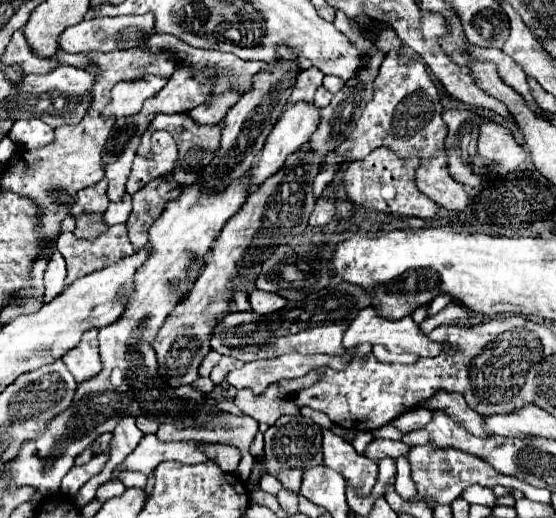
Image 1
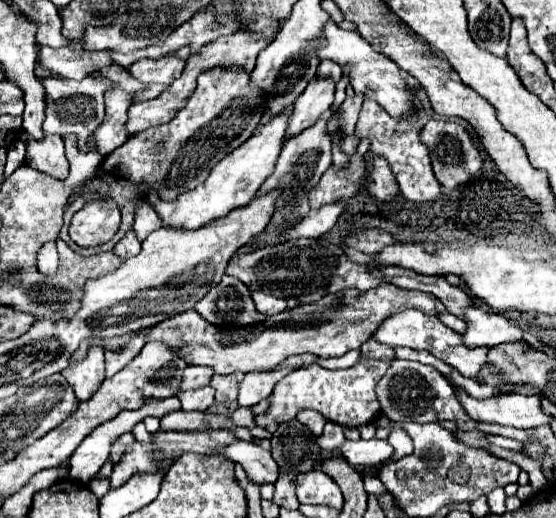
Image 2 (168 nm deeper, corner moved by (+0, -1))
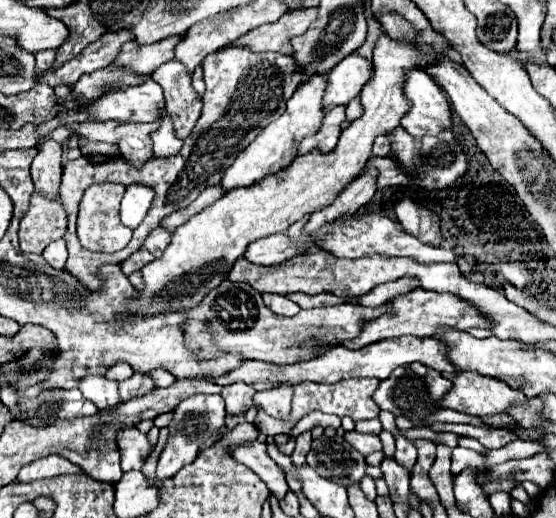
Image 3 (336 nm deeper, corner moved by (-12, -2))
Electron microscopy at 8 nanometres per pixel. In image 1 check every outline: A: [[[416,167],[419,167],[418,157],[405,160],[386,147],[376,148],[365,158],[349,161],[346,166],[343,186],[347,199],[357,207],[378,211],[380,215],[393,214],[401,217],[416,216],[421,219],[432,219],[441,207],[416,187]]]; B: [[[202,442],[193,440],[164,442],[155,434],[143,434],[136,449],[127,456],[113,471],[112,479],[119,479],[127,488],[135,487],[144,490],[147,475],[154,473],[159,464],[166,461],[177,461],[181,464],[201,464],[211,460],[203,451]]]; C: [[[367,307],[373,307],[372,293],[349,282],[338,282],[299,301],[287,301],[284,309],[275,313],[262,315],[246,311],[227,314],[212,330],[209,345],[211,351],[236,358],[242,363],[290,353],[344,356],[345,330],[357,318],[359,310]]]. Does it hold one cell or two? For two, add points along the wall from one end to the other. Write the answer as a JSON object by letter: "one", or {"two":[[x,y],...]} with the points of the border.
{"A":"one","B":{"two":[[146,475],[140,471],[126,469],[118,475],[119,478]]},"C":"one"}

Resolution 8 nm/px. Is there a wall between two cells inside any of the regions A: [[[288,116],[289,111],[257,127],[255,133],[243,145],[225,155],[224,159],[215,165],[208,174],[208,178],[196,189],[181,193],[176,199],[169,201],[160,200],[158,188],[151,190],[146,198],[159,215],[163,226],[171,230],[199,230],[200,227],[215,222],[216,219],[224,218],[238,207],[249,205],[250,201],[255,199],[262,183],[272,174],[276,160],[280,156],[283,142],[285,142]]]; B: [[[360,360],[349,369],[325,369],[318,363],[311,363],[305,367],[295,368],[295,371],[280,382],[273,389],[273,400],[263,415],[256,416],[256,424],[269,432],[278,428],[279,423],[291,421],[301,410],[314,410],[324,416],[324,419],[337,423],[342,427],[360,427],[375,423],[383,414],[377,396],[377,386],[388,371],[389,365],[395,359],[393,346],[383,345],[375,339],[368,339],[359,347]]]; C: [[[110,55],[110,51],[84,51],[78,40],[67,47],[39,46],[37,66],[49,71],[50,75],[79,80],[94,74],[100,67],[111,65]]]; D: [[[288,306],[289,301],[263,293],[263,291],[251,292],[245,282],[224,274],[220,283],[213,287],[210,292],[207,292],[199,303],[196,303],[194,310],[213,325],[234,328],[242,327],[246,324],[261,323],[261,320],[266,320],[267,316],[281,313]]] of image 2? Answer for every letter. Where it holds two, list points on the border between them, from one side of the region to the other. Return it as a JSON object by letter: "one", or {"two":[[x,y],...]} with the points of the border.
{"A":"one","B":{"two":[[361,358],[386,357],[392,359]]},"C":"one","D":{"two":[[251,292],[253,305],[266,316]]}}

